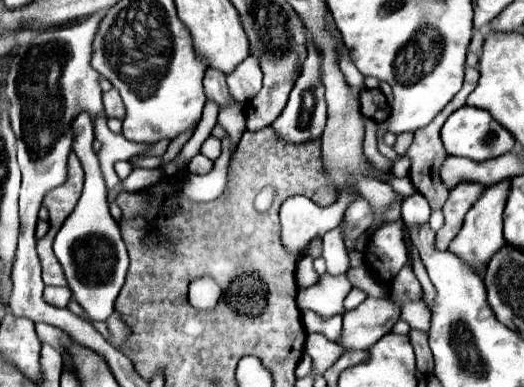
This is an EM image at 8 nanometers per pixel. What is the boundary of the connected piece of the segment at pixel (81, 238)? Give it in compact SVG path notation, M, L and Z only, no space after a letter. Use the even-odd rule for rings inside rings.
M83 111L75 117L71 129L73 129L73 151L77 153L85 169L85 187L75 211L67 217L67 221L59 229L53 243L53 251L65 271L67 285L73 291L73 299L85 309L89 319L107 321L107 317L113 313L113 303L123 287L129 267L129 255L121 237L119 223L109 213L107 187L103 181L99 159L91 149L91 143L95 139L93 119L89 117L87 111Z

